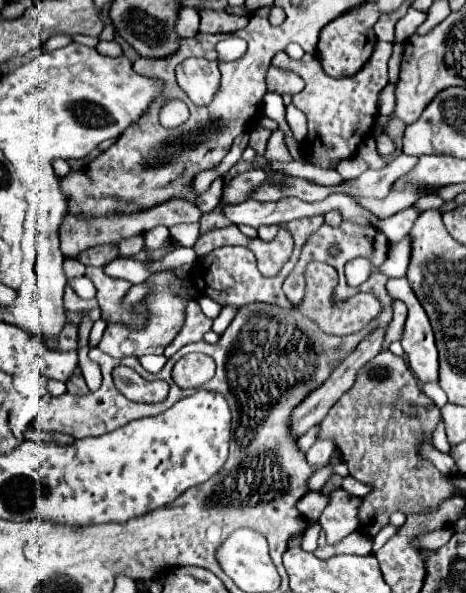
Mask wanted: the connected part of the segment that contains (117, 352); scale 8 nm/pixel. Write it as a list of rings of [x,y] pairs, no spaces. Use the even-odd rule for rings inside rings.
[[[157,273],[153,277],[149,277],[149,281],[155,285],[155,291],[151,295],[145,297],[145,301],[149,303],[149,323],[145,325],[145,329],[129,329],[125,325],[109,325],[105,329],[105,335],[99,343],[99,349],[109,353],[111,357],[115,359],[123,359],[127,355],[133,355],[133,357],[143,357],[143,355],[149,355],[149,353],[157,353],[161,355],[165,351],[165,347],[175,339],[175,333],[177,329],[181,327],[183,323],[183,311],[185,311],[185,303],[189,299],[195,299],[197,295],[189,295],[177,281],[175,275],[171,273]]]

